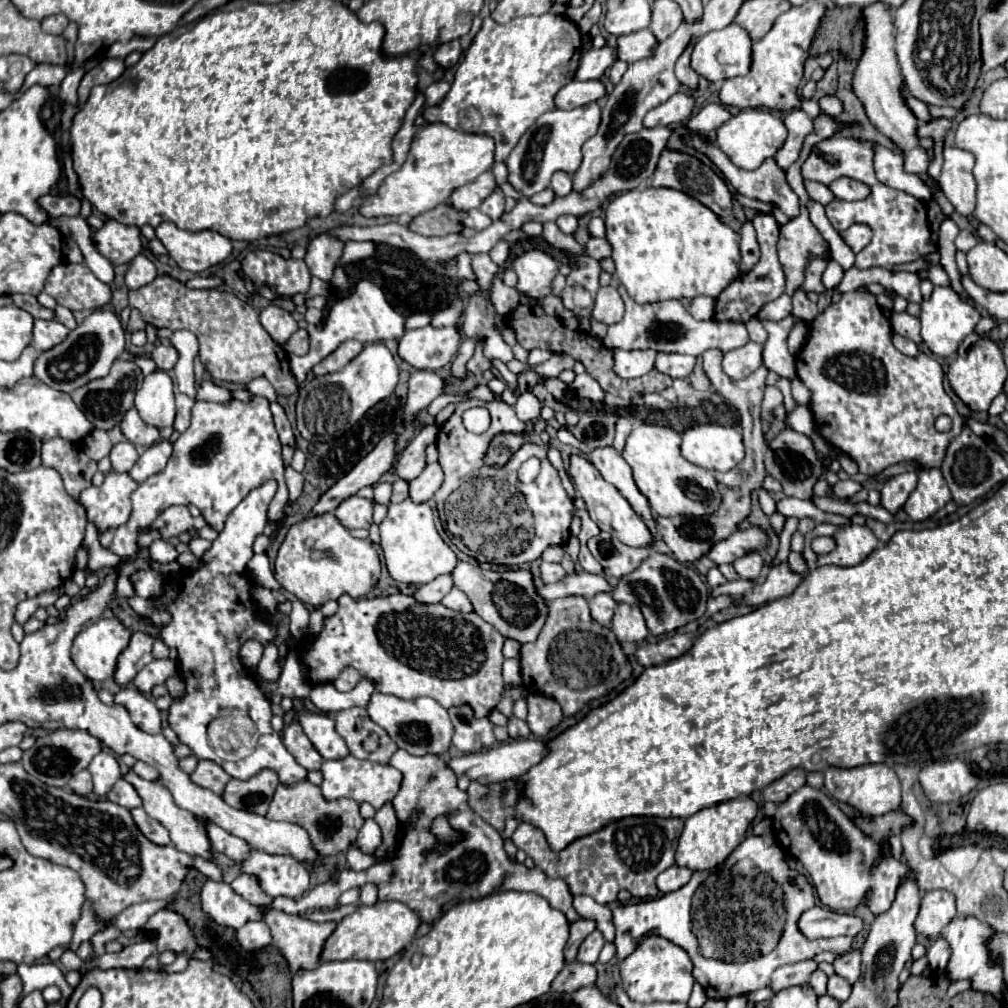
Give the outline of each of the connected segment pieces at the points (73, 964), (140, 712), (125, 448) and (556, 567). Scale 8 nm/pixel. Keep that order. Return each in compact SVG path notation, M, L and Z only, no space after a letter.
M66 949L66 951L62 953L60 963L62 963L66 969L74 969L74 971L78 971L78 967L80 967L80 959L78 959L78 955L72 953L70 949Z
M122 687L116 695L114 695L114 703L124 705L134 721L136 727L140 727L146 733L160 733L162 725L160 725L160 711L158 707L146 699L144 693L132 689L132 687Z
M128 441L114 445L110 451L110 461L112 461L114 473L128 473L134 467L136 459L138 459L138 453L136 453L134 445Z
M542 563L540 565L540 577L544 583L558 583L566 577L566 571L560 563Z

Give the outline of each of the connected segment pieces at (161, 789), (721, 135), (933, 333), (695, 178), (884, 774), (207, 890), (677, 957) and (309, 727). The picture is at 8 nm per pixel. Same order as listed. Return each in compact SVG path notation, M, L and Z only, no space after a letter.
M128 771L128 773L124 775L124 779L126 779L128 783L132 783L134 789L138 791L138 795L142 797L142 801L144 801L144 811L146 811L152 819L160 821L160 823L168 829L170 839L172 839L172 845L174 845L176 849L180 849L180 851L184 851L184 853L188 853L188 855L192 855L192 857L202 857L202 859L206 859L206 861L214 861L214 859L212 859L212 843L210 843L210 839L208 839L208 833L206 833L204 823L202 823L196 815L192 815L190 811L184 811L184 809L176 807L176 803L174 803L174 799L172 799L172 793L170 793L160 781L140 779L134 771Z
M744 109L724 125L718 127L716 145L730 157L730 161L742 169L758 169L764 159L774 157L776 151L784 145L788 131L780 115L768 109Z
M950 285L946 287L934 287L930 299L920 303L920 321L922 321L922 339L926 343L926 347L940 357L952 357L958 349L958 345L962 343L962 339L966 335L970 335L976 327L976 323L980 321L980 313L978 309L968 303L962 295L958 295Z
M664 151L660 155L660 161L658 161L658 167L654 171L654 181L652 181L654 187L670 187L670 189L676 189L676 191L684 191L686 195L694 197L696 201L700 201L702 205L706 205L710 211L714 211L722 223L732 223L732 193L728 189L728 185L724 183L722 177L718 177L708 165L700 163L696 157L690 157L690 155L684 155L684 153L678 153L678 151Z
M870 763L852 769L828 767L824 771L824 791L838 801L844 801L858 809L862 815L884 815L900 807L900 781L894 769L884 763Z
M206 881L202 889L202 909L218 923L232 929L240 929L248 921L262 919L260 907L244 901L228 883Z
M646 935L638 947L620 963L622 989L632 1001L652 1003L652 1001L682 1001L686 1003L692 992L692 961L686 951L660 935Z
M304 711L300 715L300 723L302 723L304 733L312 741L312 745L316 747L316 751L322 755L322 759L338 761L350 753L344 739L338 735L334 719L330 715Z

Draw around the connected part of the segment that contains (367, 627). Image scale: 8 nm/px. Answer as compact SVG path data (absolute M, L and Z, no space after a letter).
M342 595L338 599L338 611L324 619L324 627L316 637L304 637L298 649L302 677L308 685L334 683L342 669L354 667L364 679L378 687L380 693L390 693L402 699L432 697L444 709L468 705L476 717L488 717L502 697L502 645L504 637L476 613L460 613L440 605L440 617L432 615L430 605L416 601L410 595L388 597L360 597Z

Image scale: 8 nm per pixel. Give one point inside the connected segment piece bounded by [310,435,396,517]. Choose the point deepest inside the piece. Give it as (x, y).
(367, 472)

